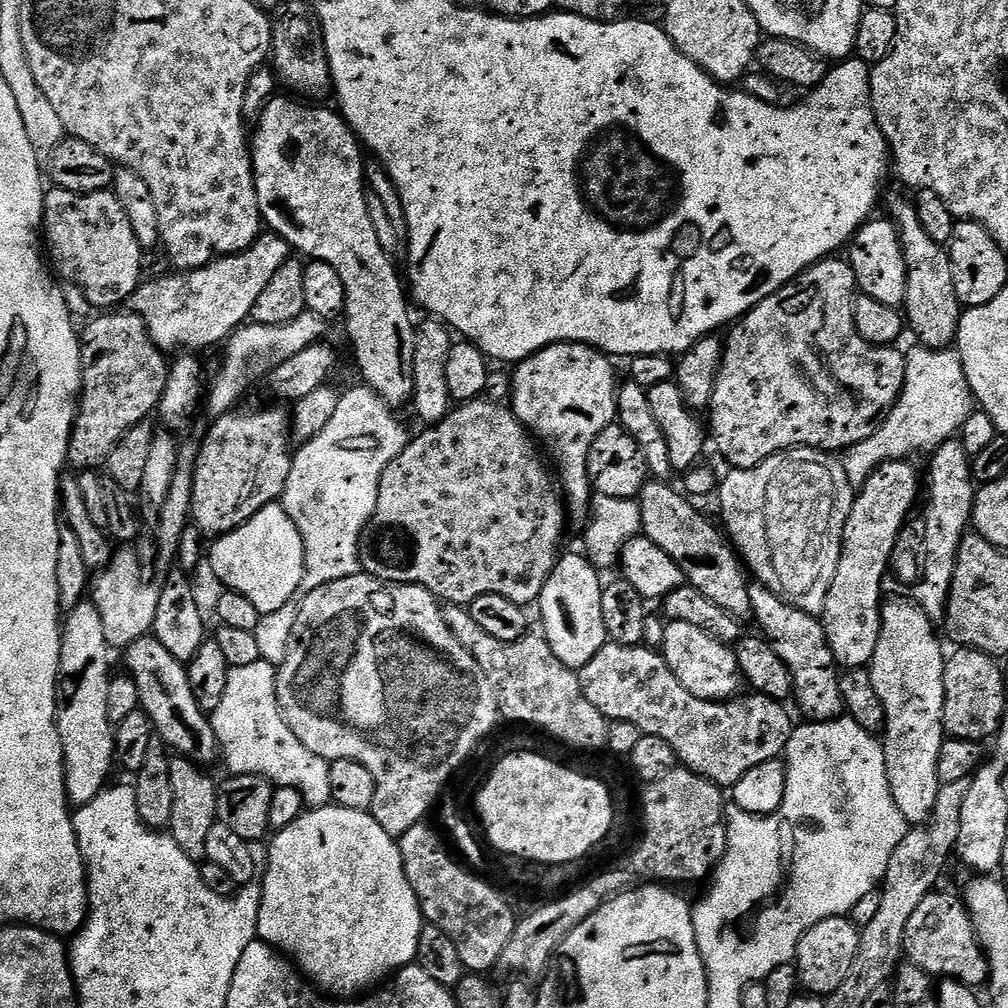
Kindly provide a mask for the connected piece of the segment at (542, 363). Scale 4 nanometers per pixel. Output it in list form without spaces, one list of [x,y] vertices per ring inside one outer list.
[[[569,342],[552,344],[541,352],[519,361],[511,373],[510,407],[529,433],[544,439],[560,467],[564,483],[566,512],[579,526],[587,525],[592,507],[592,483],[586,470],[590,446],[606,426],[616,420],[616,390],[618,379],[612,369],[613,361],[605,353],[587,344]]]

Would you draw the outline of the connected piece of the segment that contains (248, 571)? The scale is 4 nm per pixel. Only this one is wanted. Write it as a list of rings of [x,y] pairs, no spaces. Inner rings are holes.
[[[283,503],[267,504],[254,518],[213,544],[216,544],[210,548],[213,574],[224,583],[225,589],[250,598],[262,614],[282,610],[282,606],[297,599],[304,583],[304,543]]]

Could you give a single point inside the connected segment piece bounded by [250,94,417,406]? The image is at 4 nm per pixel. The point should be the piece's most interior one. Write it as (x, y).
(309, 171)

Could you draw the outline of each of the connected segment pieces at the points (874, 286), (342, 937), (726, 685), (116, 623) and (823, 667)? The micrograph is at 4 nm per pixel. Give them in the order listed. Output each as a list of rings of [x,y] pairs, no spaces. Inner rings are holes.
[[[869,219],[852,237],[846,252],[848,264],[854,270],[857,289],[863,295],[883,302],[885,306],[900,308],[906,298],[906,258],[900,245],[900,233],[891,219]]]
[[[339,806],[313,808],[305,811],[292,825],[288,825],[285,829],[275,833],[271,840],[272,845],[268,848],[268,869],[265,872],[263,869],[262,872],[260,913],[258,914],[256,935],[265,944],[276,949],[277,952],[291,958],[294,961],[295,967],[317,989],[325,988],[326,991],[333,992],[336,996],[352,998],[357,994],[367,993],[373,986],[379,985],[381,981],[391,977],[397,970],[409,967],[416,960],[418,938],[420,937],[422,927],[418,898],[414,898],[414,890],[410,890],[410,882],[406,882],[406,870],[402,866],[402,854],[400,853],[399,843],[390,834],[386,834],[386,830],[382,830],[382,826],[378,826],[378,822],[372,816],[371,811],[359,812],[358,810],[350,810],[349,808],[341,808]]]
[[[677,620],[664,625],[664,646],[662,655],[665,662],[674,670],[678,682],[703,700],[727,702],[737,695],[742,688],[740,667],[736,661],[736,653],[731,647],[722,642],[714,642],[710,634],[698,630],[698,626],[690,626],[690,622]]]
[[[128,546],[121,547],[108,566],[95,573],[90,584],[90,603],[98,610],[98,614],[102,614],[102,630],[112,650],[126,650],[138,638],[149,635],[158,614],[161,585],[144,581],[144,568],[130,549]]]
[[[759,582],[750,583],[750,602],[752,603],[754,624],[761,628],[757,629],[771,644],[774,654],[778,654],[778,658],[782,658],[782,662],[786,662],[786,670],[790,670],[794,700],[795,703],[800,703],[803,719],[808,722],[838,720],[845,715],[842,690],[840,689],[841,673],[838,671],[834,654],[830,650],[830,642],[826,642],[823,623],[817,617],[798,610],[793,604],[787,604],[782,598],[778,598],[778,594],[774,594],[767,586]]]

